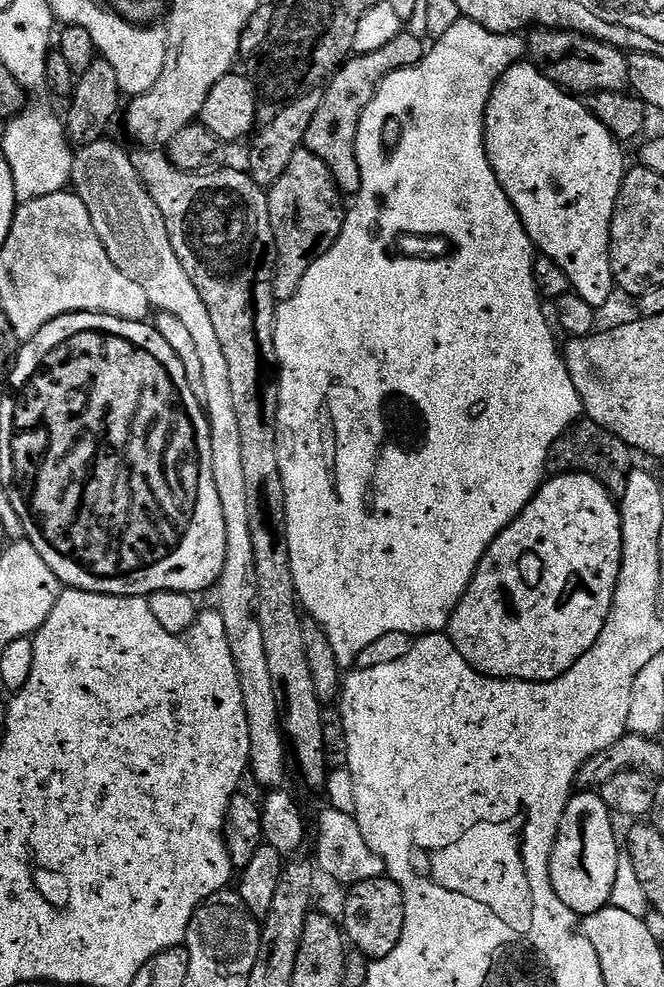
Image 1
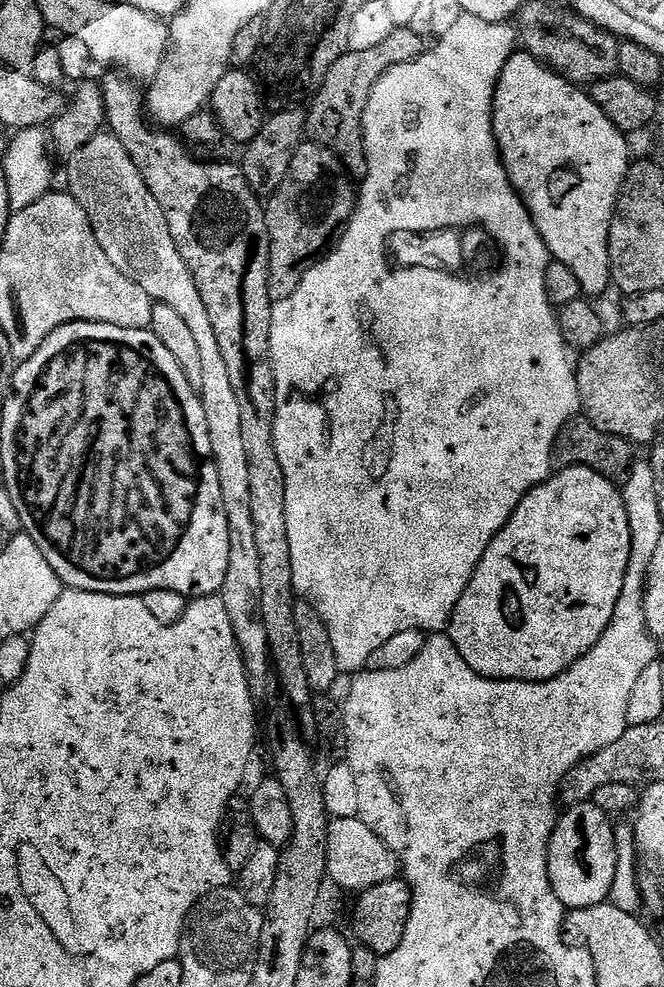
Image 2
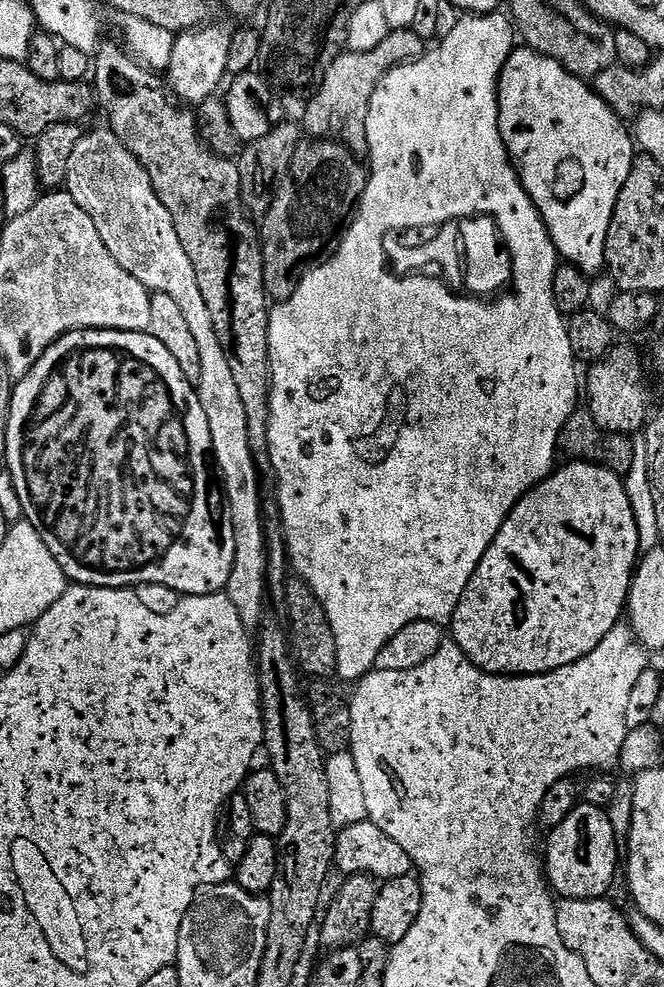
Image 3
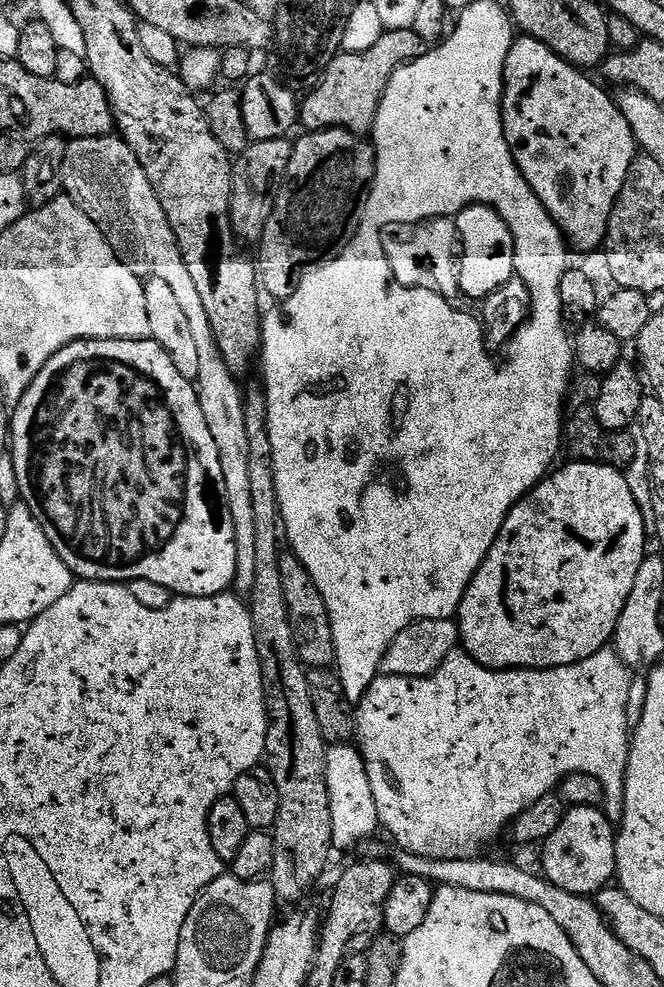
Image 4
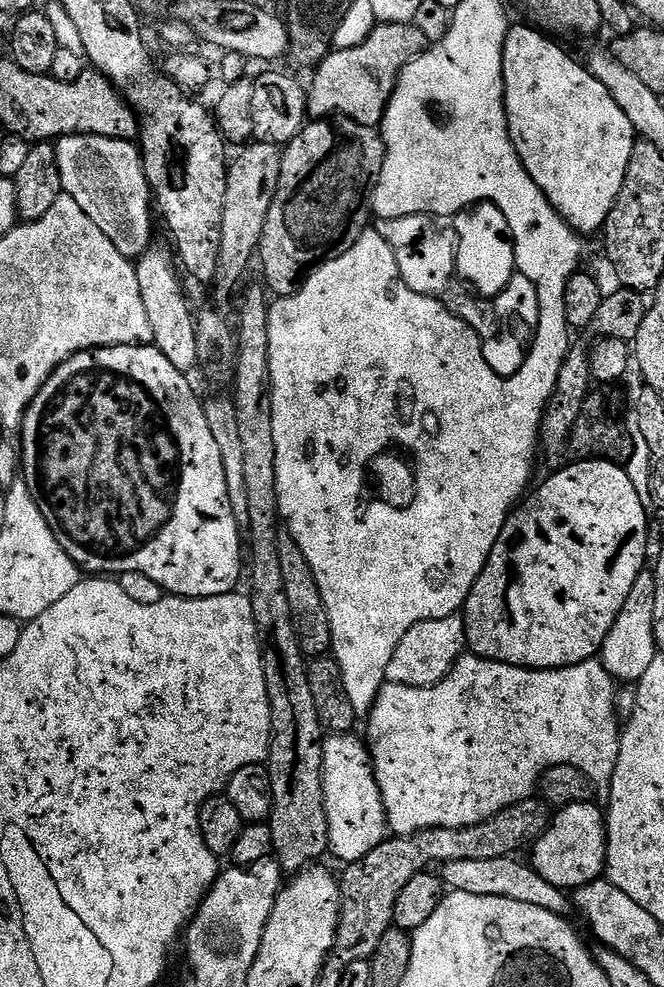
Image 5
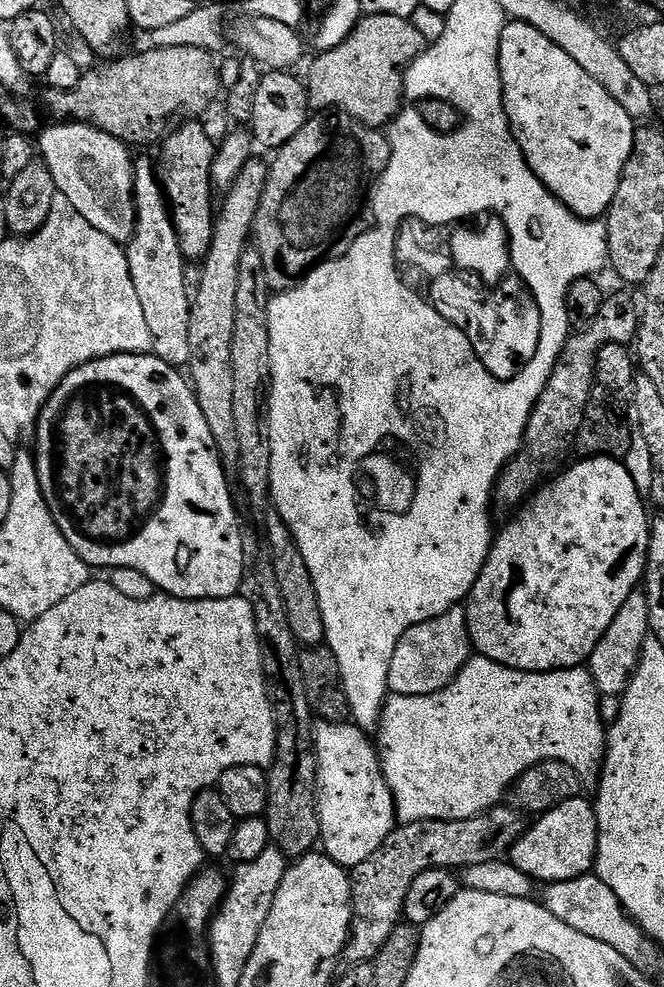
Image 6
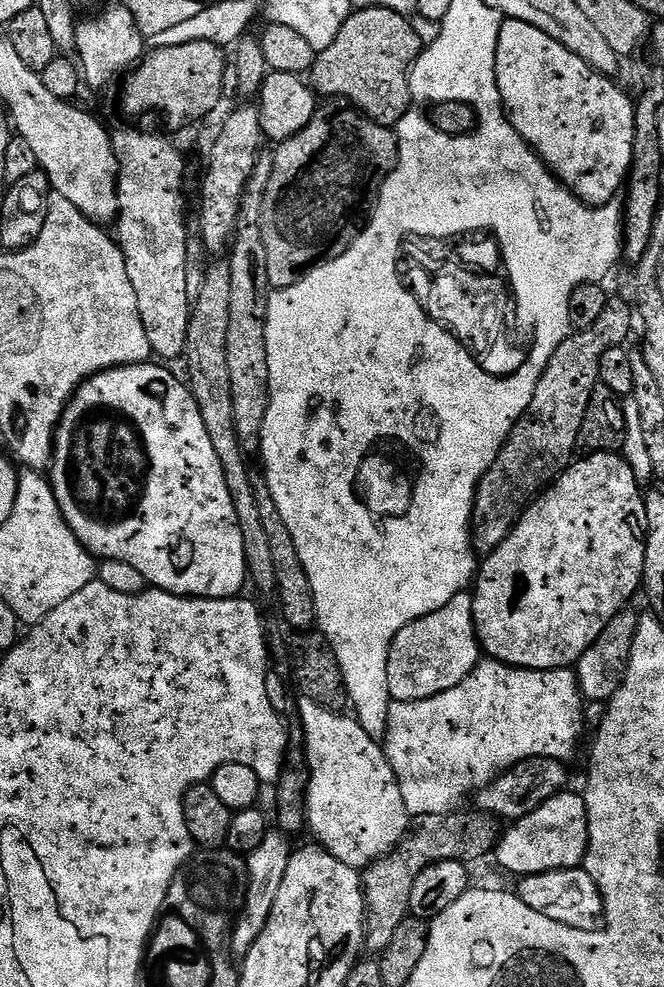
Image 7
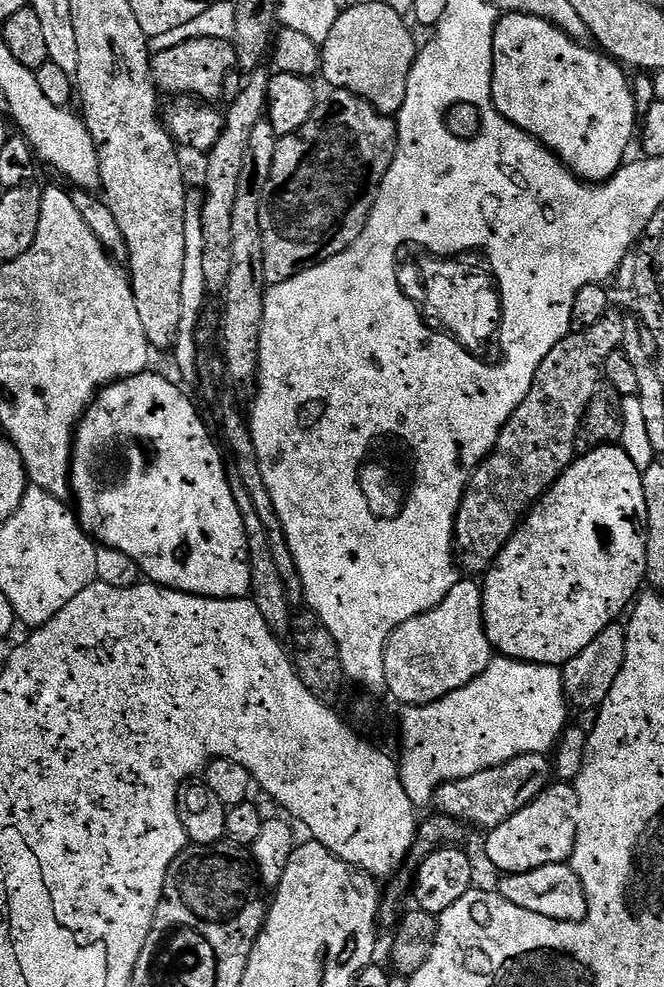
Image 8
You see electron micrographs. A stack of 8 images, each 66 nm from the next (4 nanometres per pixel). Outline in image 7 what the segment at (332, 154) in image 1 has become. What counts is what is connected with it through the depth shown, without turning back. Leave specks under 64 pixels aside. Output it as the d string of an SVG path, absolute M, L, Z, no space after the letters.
M380 8L356 10L346 18L346 26L338 30L338 38L334 38L334 43L316 54L310 69L310 84L321 97L347 102L363 116L378 122L378 126L395 129L409 108L413 107L408 78L421 51L418 34L414 32L412 21L407 15Z

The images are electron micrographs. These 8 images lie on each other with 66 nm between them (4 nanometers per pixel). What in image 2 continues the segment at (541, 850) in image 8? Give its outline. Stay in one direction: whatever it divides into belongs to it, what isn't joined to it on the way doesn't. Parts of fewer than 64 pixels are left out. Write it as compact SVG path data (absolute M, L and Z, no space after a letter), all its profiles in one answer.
M594 802L567 809L557 819L548 847L548 877L565 909L603 904L617 887L615 830L613 821L608 820L611 820L609 813L603 812Z

